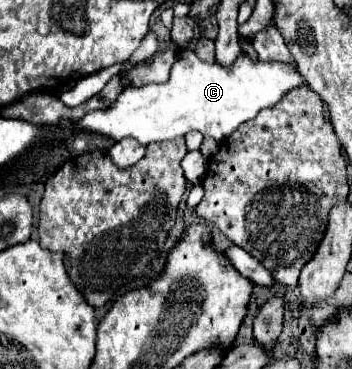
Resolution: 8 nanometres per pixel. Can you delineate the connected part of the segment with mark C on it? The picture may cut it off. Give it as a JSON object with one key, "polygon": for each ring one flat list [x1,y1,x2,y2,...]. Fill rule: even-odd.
{"polygon":[[184,49,178,55,166,83,128,87,110,107,90,111,82,119,72,121,70,131,96,133,112,139,114,143,130,137,142,147,184,137,188,131,200,131,204,137,212,137,222,143,238,129,238,125,256,117,260,109,272,107,272,103,280,101,284,93,300,85,304,85,300,73,284,63,262,63,252,61,248,55,240,55,234,65,222,67,220,63,210,65,200,61,194,51]]}

